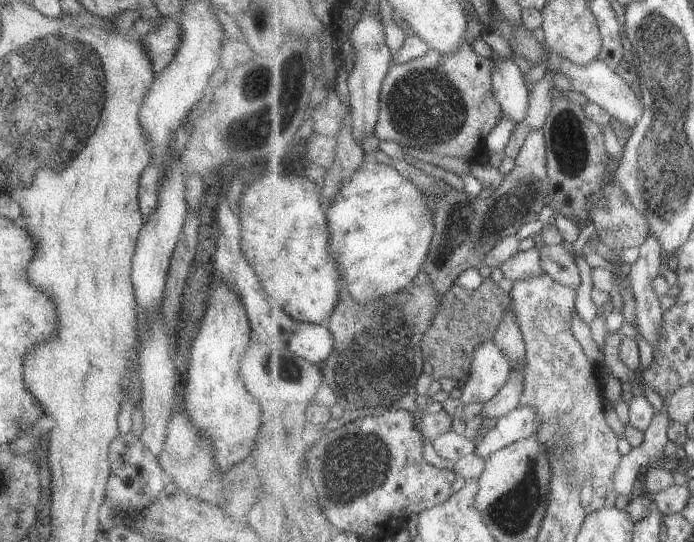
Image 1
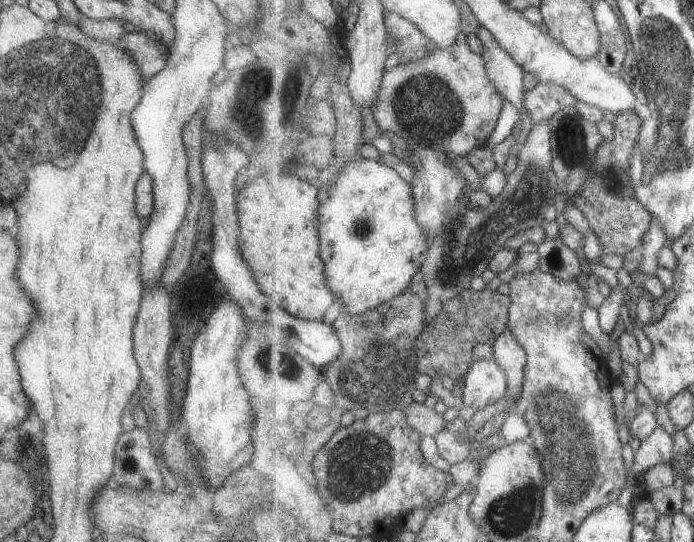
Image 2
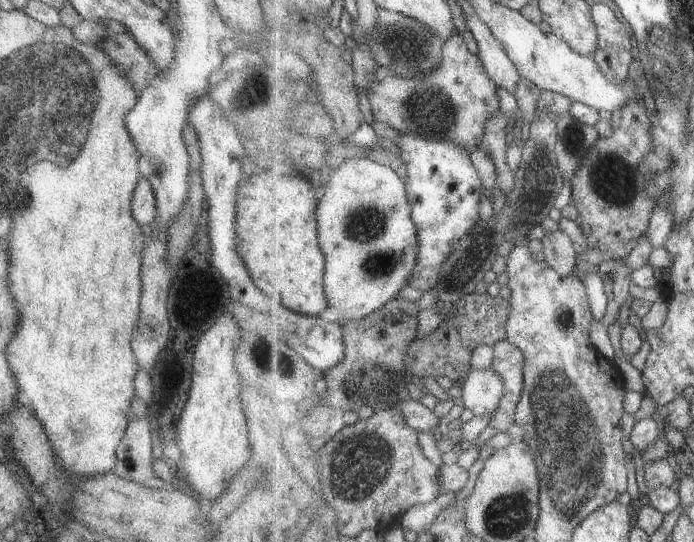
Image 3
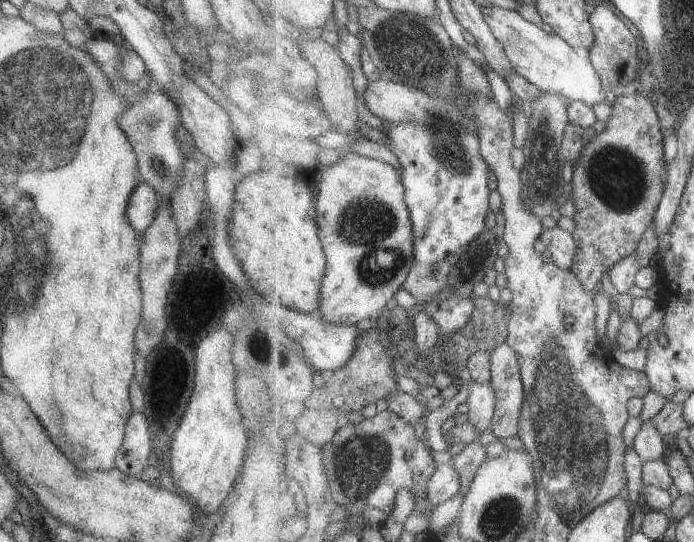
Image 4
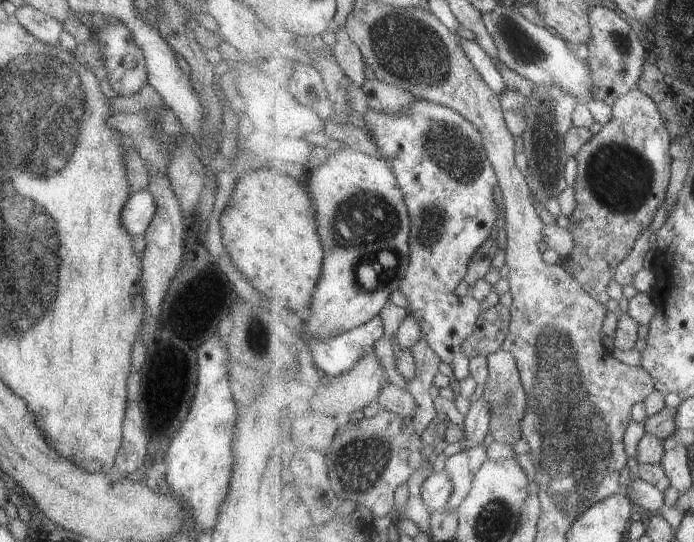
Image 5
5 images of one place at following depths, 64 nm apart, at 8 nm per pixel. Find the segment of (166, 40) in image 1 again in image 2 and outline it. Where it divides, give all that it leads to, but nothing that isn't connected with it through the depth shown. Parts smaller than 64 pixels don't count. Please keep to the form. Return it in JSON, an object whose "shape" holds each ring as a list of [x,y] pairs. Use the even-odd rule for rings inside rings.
{"shape":[[[135,31],[123,32],[123,36],[117,38],[115,44],[133,58],[139,76],[144,81],[157,74],[168,59],[167,48],[149,32],[147,34]]]}

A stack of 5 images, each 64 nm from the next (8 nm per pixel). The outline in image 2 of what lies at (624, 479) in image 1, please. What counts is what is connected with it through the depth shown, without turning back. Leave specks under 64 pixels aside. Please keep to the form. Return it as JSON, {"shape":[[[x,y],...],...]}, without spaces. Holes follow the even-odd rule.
{"shape":[[[661,428],[647,438],[647,442],[642,442],[637,452],[634,453],[633,466],[627,470],[627,489],[633,484],[633,477],[638,472],[646,472],[648,468],[658,464],[670,464],[673,461],[673,438],[671,434]]]}

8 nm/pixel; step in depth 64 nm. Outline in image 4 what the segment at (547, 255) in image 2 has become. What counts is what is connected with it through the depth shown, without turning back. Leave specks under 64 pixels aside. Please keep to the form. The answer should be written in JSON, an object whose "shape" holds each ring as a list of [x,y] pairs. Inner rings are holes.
{"shape":[[[555,226],[545,229],[542,238],[545,240],[547,250],[552,255],[552,262],[563,270],[571,271],[571,266],[575,264],[575,256],[578,254],[575,232]]]}

